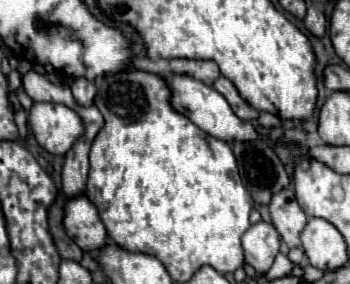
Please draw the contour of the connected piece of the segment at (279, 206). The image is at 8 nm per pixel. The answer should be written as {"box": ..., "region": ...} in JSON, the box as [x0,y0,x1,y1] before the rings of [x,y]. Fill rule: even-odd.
{"box":[269,189,307,249],"region":[[[283,189],[275,193],[269,201],[269,211],[271,211],[271,221],[277,227],[279,235],[287,243],[289,249],[301,245],[301,231],[307,225],[307,215],[299,207],[293,189]]]}

